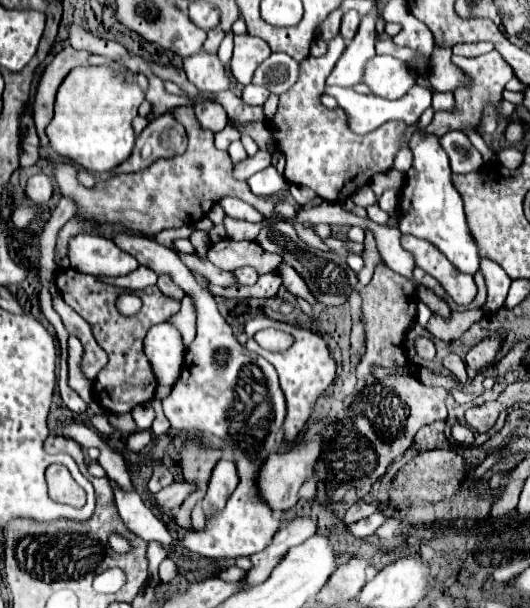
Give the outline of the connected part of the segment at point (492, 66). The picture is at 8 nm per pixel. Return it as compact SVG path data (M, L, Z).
M492 51L492 53L486 53L486 55L480 55L480 57L474 57L474 59L466 59L466 57L452 57L452 61L462 67L466 71L466 75L470 75L474 79L472 87L468 89L458 89L454 91L455 108L452 111L440 111L434 115L432 123L428 125L428 133L436 133L438 137L442 137L444 133L452 131L452 129L460 129L460 131L466 131L468 127L474 127L480 125L480 117L484 113L484 105L496 105L496 101L502 101L502 91L504 91L504 85L514 77L514 71L504 63L504 59L500 57L498 51Z

